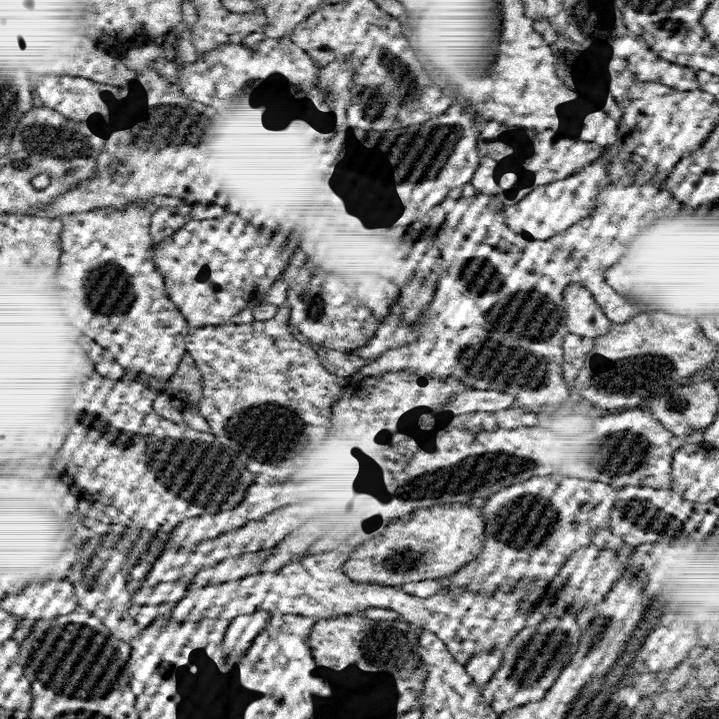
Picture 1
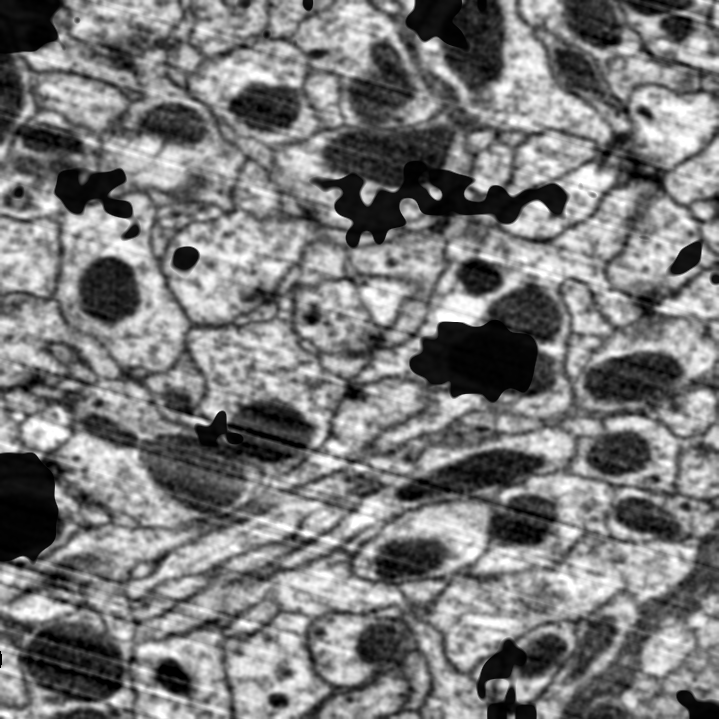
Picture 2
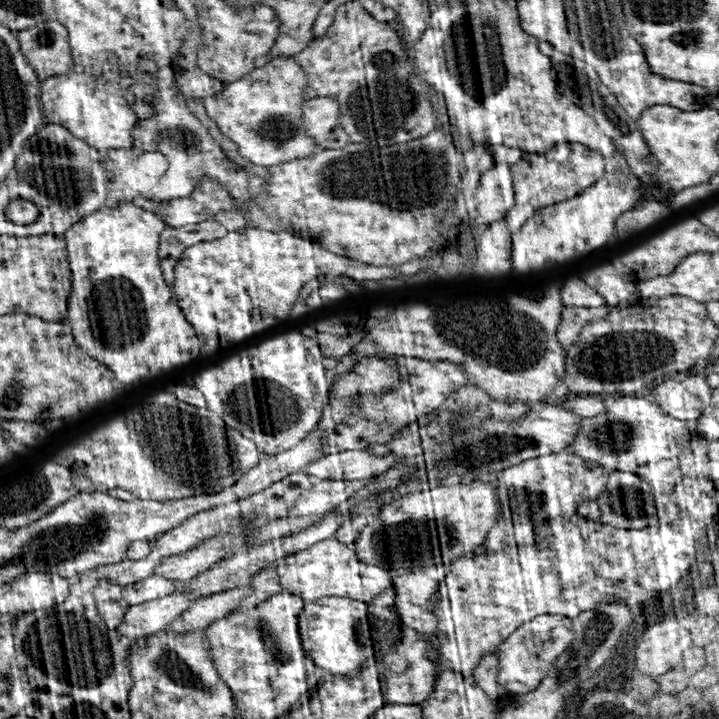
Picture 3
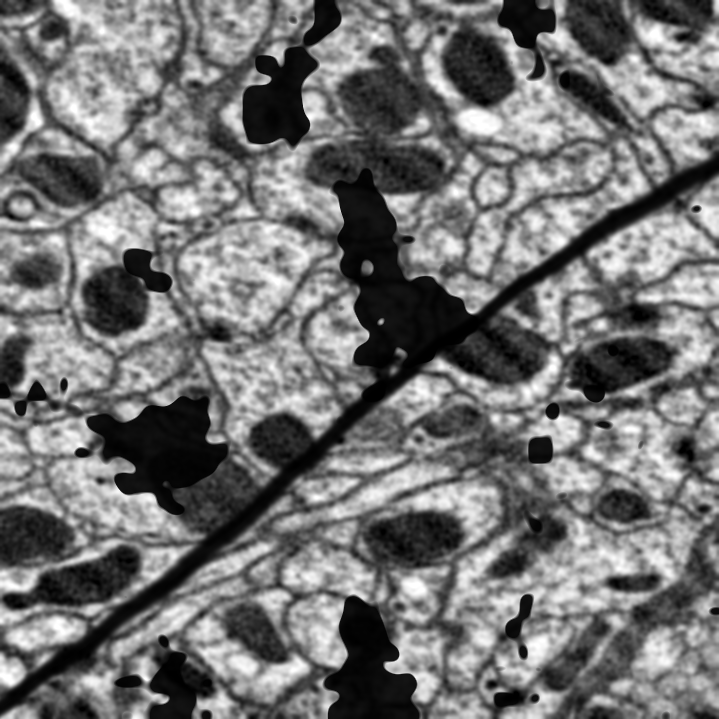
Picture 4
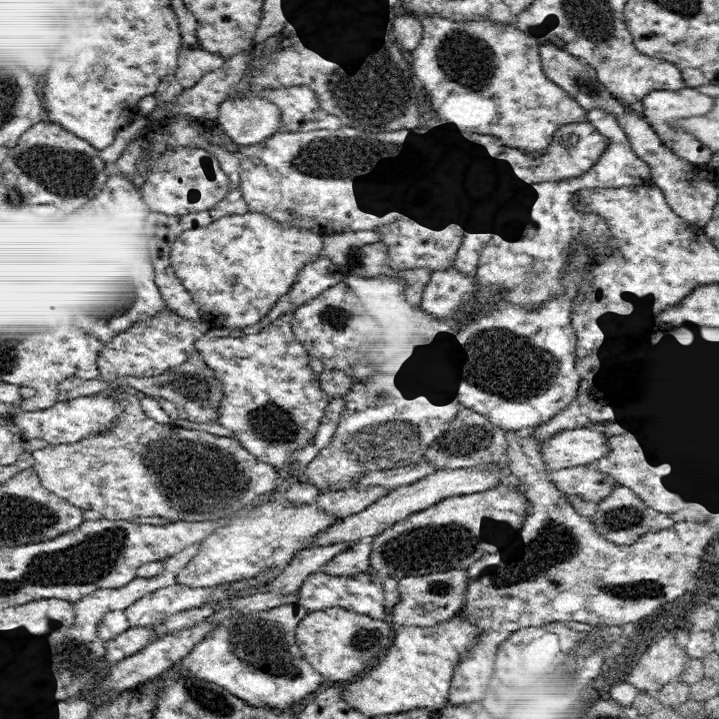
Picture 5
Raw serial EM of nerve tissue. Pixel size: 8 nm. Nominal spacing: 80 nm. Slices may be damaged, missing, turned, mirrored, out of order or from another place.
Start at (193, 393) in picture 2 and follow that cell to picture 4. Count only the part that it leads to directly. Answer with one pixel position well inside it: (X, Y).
(194, 394)

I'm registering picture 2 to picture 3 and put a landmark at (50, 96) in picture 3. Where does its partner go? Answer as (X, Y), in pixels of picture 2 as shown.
(47, 87)

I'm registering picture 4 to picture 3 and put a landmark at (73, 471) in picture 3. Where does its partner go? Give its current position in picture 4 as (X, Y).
(96, 521)

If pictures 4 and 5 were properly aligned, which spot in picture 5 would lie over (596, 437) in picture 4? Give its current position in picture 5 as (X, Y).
(607, 452)

